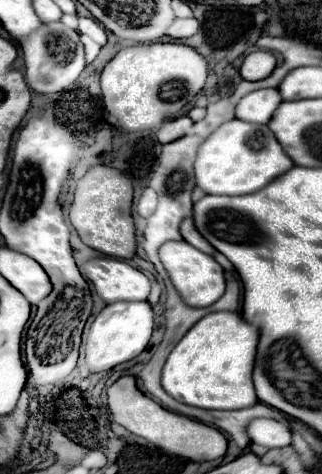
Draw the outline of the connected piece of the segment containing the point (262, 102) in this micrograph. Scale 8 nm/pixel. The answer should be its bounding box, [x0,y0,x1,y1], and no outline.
[235,89,281,123]

